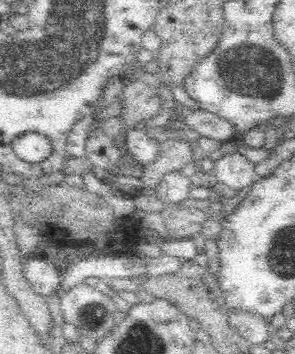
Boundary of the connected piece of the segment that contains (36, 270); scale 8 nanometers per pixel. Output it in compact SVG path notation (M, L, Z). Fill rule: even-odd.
M30 258L23 263L25 277L31 290L43 298L48 298L60 288L62 275L57 268L57 265L45 262L42 258Z

